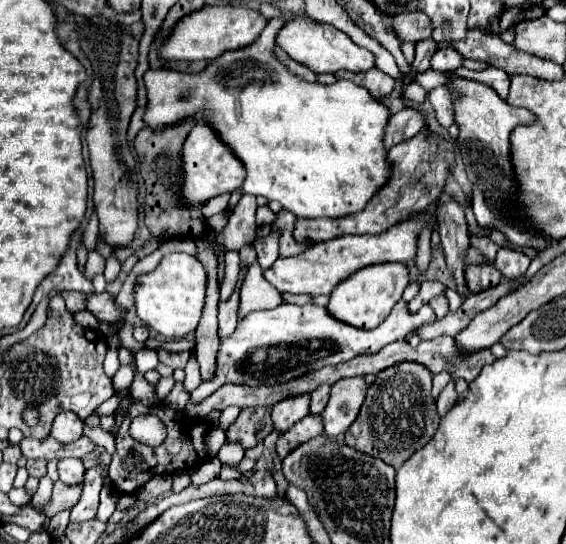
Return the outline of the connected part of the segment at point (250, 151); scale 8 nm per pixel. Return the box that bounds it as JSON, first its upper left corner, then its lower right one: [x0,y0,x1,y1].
[144,24,390,218]

